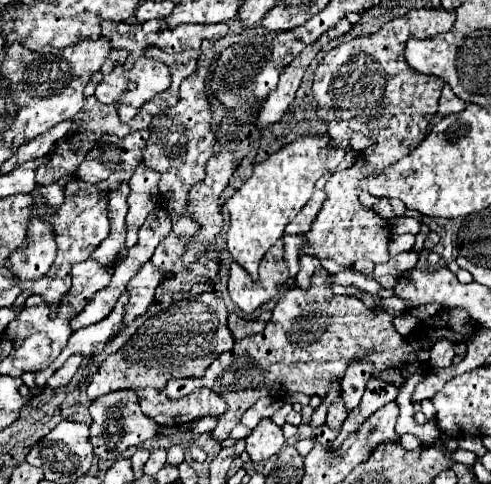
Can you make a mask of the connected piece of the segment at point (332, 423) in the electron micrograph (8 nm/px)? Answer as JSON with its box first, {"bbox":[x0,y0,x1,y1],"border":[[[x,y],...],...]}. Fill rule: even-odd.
{"bbox":[326,400,348,430],"border":[[[336,400],[336,402],[332,402],[330,404],[330,408],[328,408],[328,418],[326,418],[326,424],[332,428],[332,430],[342,430],[342,424],[344,424],[344,420],[346,420],[346,416],[348,416],[348,408],[344,406],[344,402],[342,400]]]}

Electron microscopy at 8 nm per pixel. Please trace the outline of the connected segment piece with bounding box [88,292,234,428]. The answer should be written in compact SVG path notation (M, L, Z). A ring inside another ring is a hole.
M204 292L172 304L168 310L148 318L116 354L110 354L104 360L88 386L88 398L96 400L116 390L134 390L140 410L158 422L158 426L170 428L190 424L202 416L220 416L226 410L226 402L220 396L214 396L212 390L200 388L180 400L170 400L164 388L172 378L202 376L220 354L234 346L234 338L226 326L226 320L228 310L224 300L216 294Z

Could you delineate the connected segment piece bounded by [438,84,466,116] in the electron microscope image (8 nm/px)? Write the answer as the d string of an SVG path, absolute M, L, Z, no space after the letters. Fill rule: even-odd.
M446 84L444 90L442 90L442 96L440 96L440 114L442 116L448 116L448 114L456 114L456 112L462 112L466 108L466 102L462 102L452 90L450 86Z

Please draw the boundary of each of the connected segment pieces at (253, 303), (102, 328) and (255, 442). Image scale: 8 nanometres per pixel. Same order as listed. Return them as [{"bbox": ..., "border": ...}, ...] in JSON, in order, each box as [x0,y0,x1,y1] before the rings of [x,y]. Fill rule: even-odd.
[{"bbox":[228,238,288,314],"border":[[[280,238],[266,252],[266,258],[262,258],[258,282],[252,282],[252,278],[246,274],[246,270],[242,270],[236,262],[232,262],[228,292],[230,292],[232,302],[242,312],[252,314],[256,308],[270,302],[276,296],[276,292],[286,284],[288,268],[284,264],[282,256],[284,256],[284,240]]]},{"bbox":[68,292,130,354],"border":[[[124,292],[116,304],[116,308],[110,312],[108,318],[104,318],[102,322],[94,324],[94,326],[86,326],[78,332],[72,332],[70,340],[68,340],[68,346],[74,346],[74,344],[80,344],[80,354],[94,354],[96,348],[100,348],[102,344],[106,344],[112,336],[116,336],[118,332],[118,326],[122,324],[122,318],[124,318],[124,306],[128,304],[128,298],[130,294]]]},{"bbox":[246,420,284,462],"border":[[[262,420],[254,432],[246,438],[246,452],[250,454],[252,462],[268,460],[270,456],[278,454],[284,446],[284,434],[282,430],[270,420]]]}]

